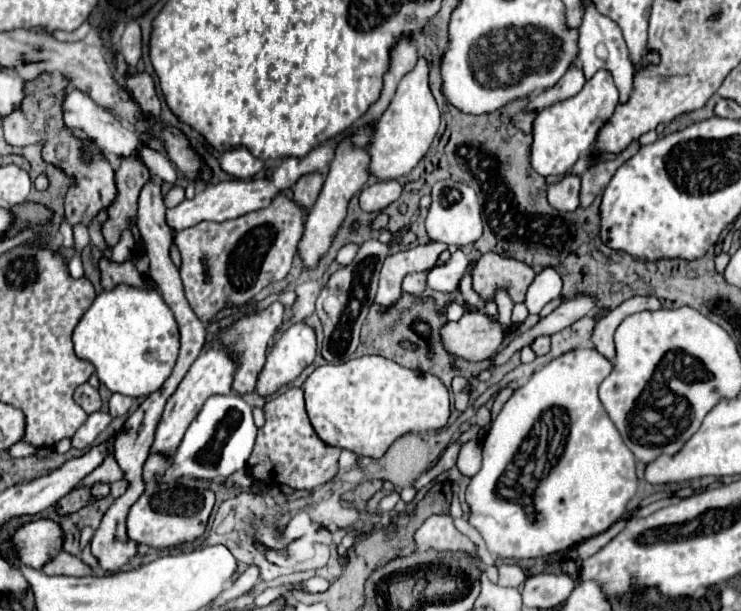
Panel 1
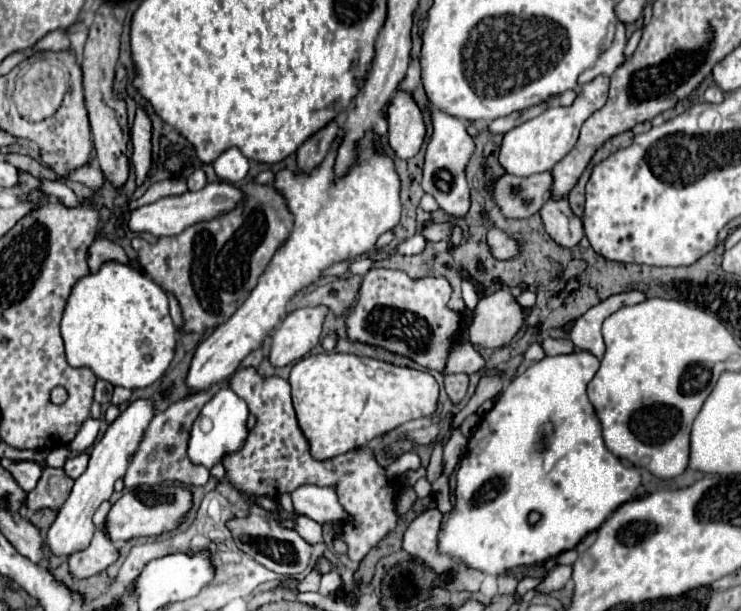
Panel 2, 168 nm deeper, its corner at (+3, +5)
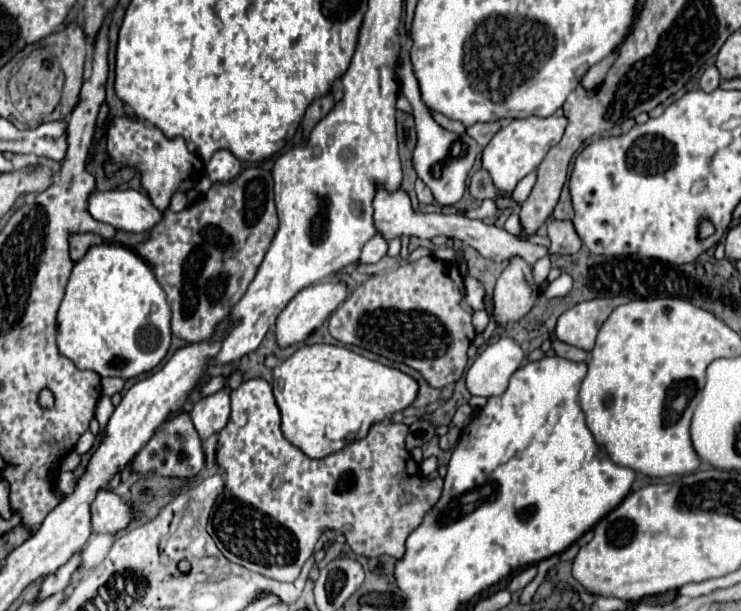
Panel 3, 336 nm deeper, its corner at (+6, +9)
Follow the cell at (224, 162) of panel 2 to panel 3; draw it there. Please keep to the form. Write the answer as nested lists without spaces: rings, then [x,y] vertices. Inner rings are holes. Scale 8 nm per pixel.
[[[224,149],[216,151],[212,155],[212,159],[204,167],[204,171],[206,171],[206,175],[208,175],[208,179],[212,183],[214,181],[232,181],[240,173],[240,169],[242,169],[240,161],[232,153],[228,153]]]

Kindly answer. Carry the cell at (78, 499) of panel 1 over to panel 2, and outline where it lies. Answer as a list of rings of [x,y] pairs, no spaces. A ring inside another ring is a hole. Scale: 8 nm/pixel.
[[[39,509],[31,517],[31,523],[35,523],[41,529],[41,533],[45,535],[47,529],[49,529],[49,525],[55,521],[55,517],[57,517],[57,511],[55,509]]]

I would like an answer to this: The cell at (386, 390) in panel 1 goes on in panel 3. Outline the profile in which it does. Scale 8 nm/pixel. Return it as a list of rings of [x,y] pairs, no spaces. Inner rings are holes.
[[[304,345],[276,365],[272,375],[272,393],[282,417],[280,429],[312,459],[364,439],[372,423],[406,409],[418,395],[418,383],[410,375],[338,345]]]

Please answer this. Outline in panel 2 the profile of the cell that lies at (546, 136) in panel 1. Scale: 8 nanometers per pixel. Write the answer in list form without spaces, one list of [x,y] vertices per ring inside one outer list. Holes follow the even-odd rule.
[[[599,75],[581,87],[581,93],[573,101],[573,105],[547,107],[539,117],[529,119],[517,125],[515,129],[511,129],[509,133],[505,133],[501,153],[499,153],[499,161],[505,167],[505,171],[519,177],[551,171],[575,147],[583,121],[607,103],[607,93],[609,93],[609,77]]]

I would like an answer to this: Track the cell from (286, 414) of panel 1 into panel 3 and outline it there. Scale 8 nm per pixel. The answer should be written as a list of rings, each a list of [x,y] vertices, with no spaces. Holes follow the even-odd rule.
[[[264,379],[244,381],[232,391],[232,415],[218,435],[216,459],[226,473],[226,485],[214,503],[206,527],[208,535],[220,543],[216,547],[228,561],[288,583],[300,575],[304,561],[312,557],[314,545],[324,531],[344,533],[356,555],[390,555],[400,559],[408,533],[420,525],[424,513],[432,509],[442,493],[440,477],[432,481],[424,479],[420,465],[404,445],[406,433],[408,425],[382,421],[370,427],[368,437],[348,443],[344,449],[322,459],[310,459],[282,435],[280,411],[272,397],[272,387]]]

